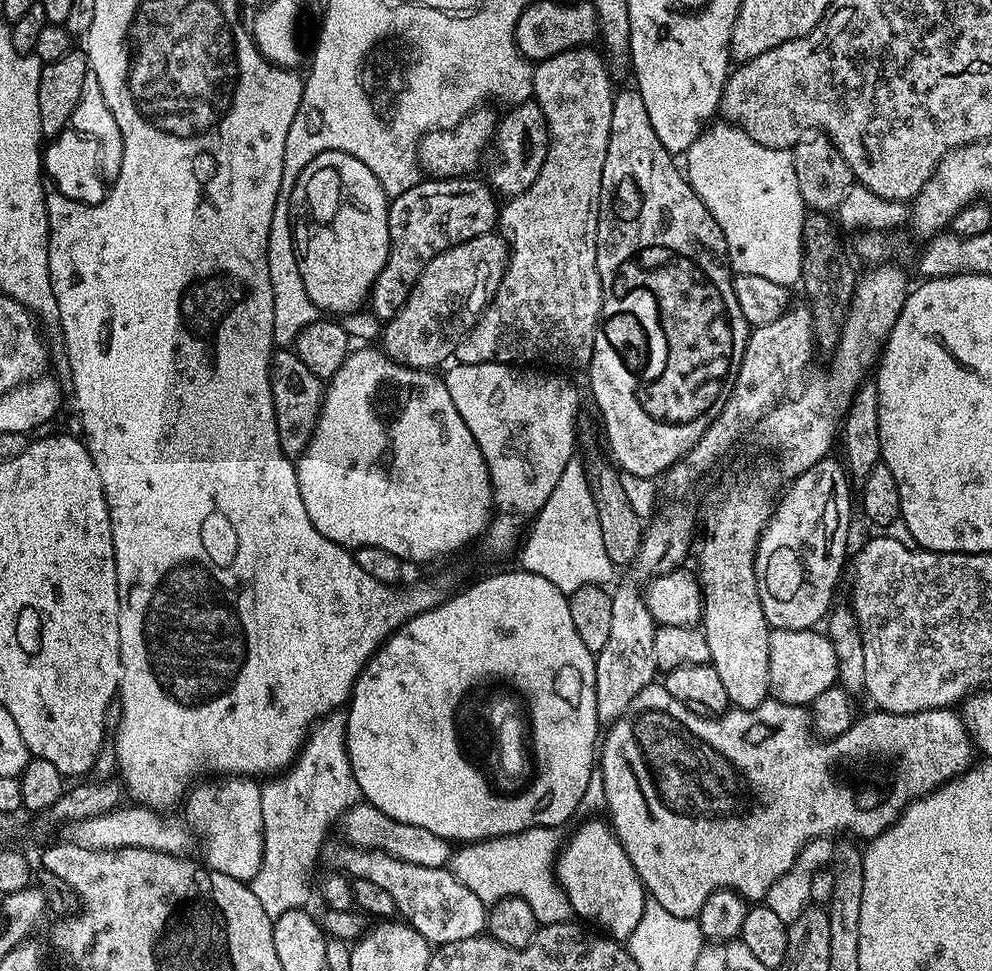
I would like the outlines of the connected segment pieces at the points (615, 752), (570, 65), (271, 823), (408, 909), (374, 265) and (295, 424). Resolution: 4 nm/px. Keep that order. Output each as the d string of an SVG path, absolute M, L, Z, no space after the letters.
M653 682L648 685L646 690L642 690L642 694L638 694L638 698L634 698L634 702L630 702L627 712L624 713L620 719L615 720L612 725L607 729L608 737L603 737L602 747L598 752L598 770L604 779L604 802L606 805L606 812L609 812L610 823L622 842L628 857L636 872L643 882L647 895L651 897L655 903L660 904L666 910L670 910L670 914L674 914L678 918L686 918L691 920L699 917L701 910L704 908L705 902L710 899L715 892L720 891L722 888L731 888L733 892L739 892L745 900L749 902L760 902L767 897L768 891L774 886L774 882L778 882L778 878L782 878L782 874L786 874L790 869L796 867L797 859L801 852L804 851L805 846L810 841L817 838L836 838L839 832L849 832L852 836L861 836L864 842L871 842L876 836L881 836L884 831L892 827L896 820L904 813L904 809L912 803L913 800L919 800L928 795L930 792L935 792L937 788L947 784L949 780L955 780L957 776L961 775L973 763L972 752L974 753L974 745L972 737L968 734L968 727L965 726L961 713L953 710L951 707L946 708L931 708L925 712L912 712L909 716L902 714L894 714L893 712L881 712L879 710L872 710L869 716L864 716L855 721L850 731L842 733L841 736L833 736L828 739L821 738L814 731L812 726L812 717L807 707L798 704L784 704L782 701L775 698L764 700L756 708L737 708L733 707L731 710L724 713L722 716L699 716L690 710L686 710L686 706L682 706L682 702L678 702L678 698L674 698L668 691L663 688L659 683Z
M577 46L568 48L565 52L557 52L549 60L539 61L532 69L532 96L536 105L544 112L548 123L548 153L546 162L542 162L542 170L538 178L521 194L511 197L508 204L499 209L498 228L505 240L508 241L508 265L504 271L504 277L497 286L494 299L484 309L480 319L477 320L472 331L464 337L464 340L456 347L455 359L461 364L511 364L513 366L524 366L527 360L541 360L549 364L549 369L564 370L560 368L587 369L592 363L592 351L596 341L596 330L600 324L600 311L604 305L604 291L596 265L596 227L600 217L600 191L602 190L602 166L606 166L606 150L610 142L610 122L612 121L612 97L614 87L612 80L608 77L608 68L604 60L592 49L592 46Z
M339 708L329 712L309 729L299 755L285 774L271 777L261 787L262 866L248 885L273 920L306 904L306 872L320 852L328 826L361 801L360 787L350 766L347 734L347 711Z
M347 850L340 856L343 871L349 877L378 882L390 898L394 898L397 913L412 925L418 934L428 939L429 945L439 946L452 942L462 942L466 938L481 935L486 928L486 906L447 867L427 868L417 864L403 864L395 856L383 854L361 854Z
M323 152L322 154L318 154L306 167L304 167L302 174L298 174L296 185L288 199L287 219L289 221L292 220L290 231L294 238L296 257L298 258L298 270L302 274L302 282L306 286L306 294L310 294L310 302L314 302L321 313L336 314L332 312L340 312L339 314L351 314L363 305L360 304L363 300L365 303L366 297L371 293L372 283L378 278L382 266L386 266L388 243L390 242L390 234L388 233L389 203L390 197L388 193L382 190L378 178L374 178L374 174L371 170L369 170L362 162L358 162L358 158L354 158L345 152Z
M276 350L272 354L272 365L268 381L274 402L274 418L278 426L278 442L290 457L299 457L310 442L312 431L320 417L320 405L324 402L325 385L317 376L306 370L306 362L292 350Z

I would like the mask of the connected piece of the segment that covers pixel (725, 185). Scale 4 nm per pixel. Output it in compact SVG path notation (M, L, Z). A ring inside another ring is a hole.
M719 123L705 128L688 147L688 183L722 226L728 243L728 263L736 272L758 274L775 284L792 286L800 280L806 223L792 153L762 146L736 125Z

